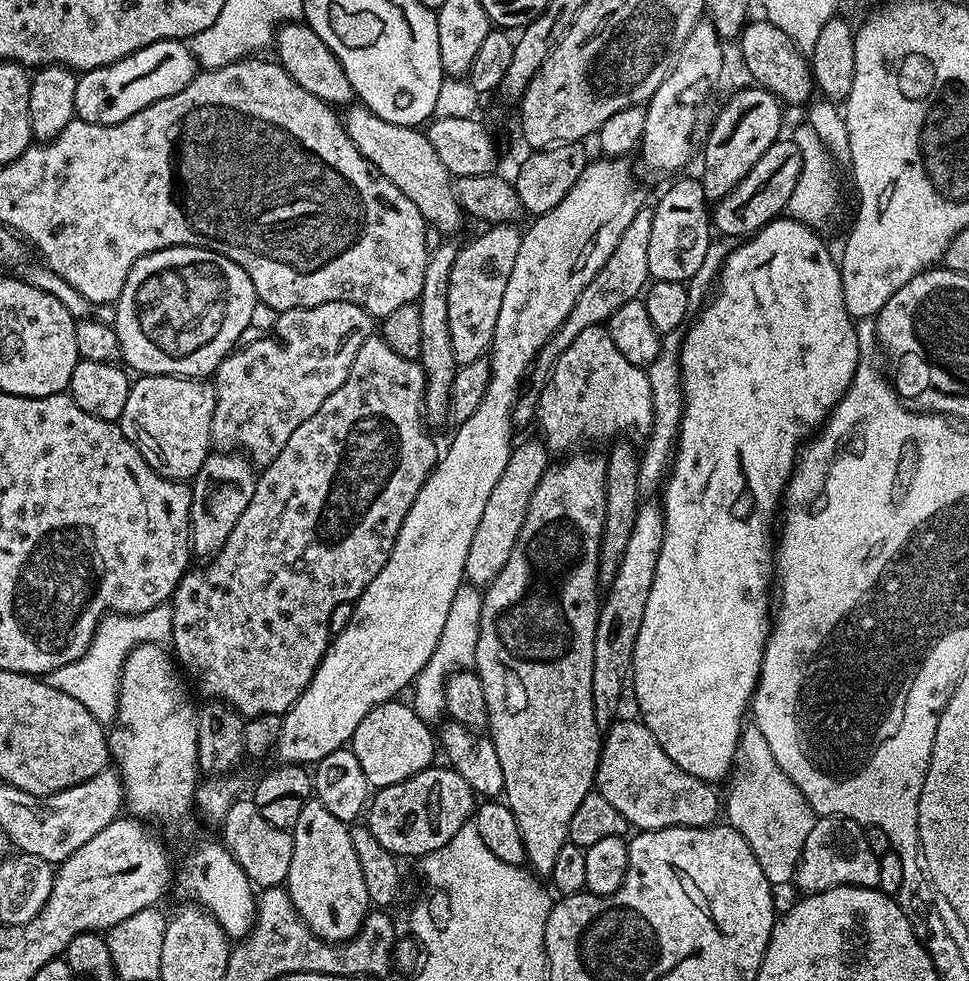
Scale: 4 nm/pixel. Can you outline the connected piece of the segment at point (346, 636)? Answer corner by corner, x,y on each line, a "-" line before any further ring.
624,158
599,159
593,159
586,166
586,170
582,170
582,174
570,190
570,194
566,194
566,198
562,198
562,202
558,202
558,206
554,206
554,210
535,217
531,221
533,224
528,229
526,227
523,229
518,248
518,258
514,258
514,270
510,270
510,282
506,282
506,291
502,293
502,307
498,310
498,326
494,326
494,338
490,349
492,373
490,374
490,382
486,386
486,394
482,394
482,402
478,402
478,410
474,410
474,414
470,414
470,418
466,418
466,422
462,422
455,429
456,437
449,442
448,449
445,452
443,449
442,455
437,459
436,467
426,478
422,490
418,490
418,498
410,506
410,510
402,522
402,530
390,550
390,558
386,562
386,566
382,566
382,570
378,570
378,578
374,578
374,582
370,582
370,586
366,586
366,590
353,603
353,617
350,618
346,628
341,633
331,637
318,670
314,670
314,678
310,678
308,689
292,703
287,712
283,713
282,730
278,734
278,742
274,749
274,756
277,756
277,761
301,766
315,766
322,758
326,758
326,754
334,754
334,750
345,747
351,741
354,730
358,730
358,722
362,722
362,718
366,718
366,714
370,714
370,710
374,710
374,706
385,704
388,700
397,699
401,695
400,691
407,684
409,687
415,681
416,675
426,666
426,662
430,662
430,658
442,638
442,626
446,626
446,617
450,614
450,602
454,602
454,594
460,589
461,584
465,583
466,554
470,550
470,542
474,539
474,530
478,530
478,518
482,518
482,510
486,507
486,502
490,499
490,494
494,490
495,484
498,483
498,478
502,478
502,470
506,470
506,462
514,447
512,408
516,405
516,400
520,396
522,385
531,373
532,366
536,362
536,355
544,349
549,338
559,330
562,322
566,322
570,310
574,310
574,302
578,298
578,294
582,294
582,290
586,290
586,286
594,278
594,274
598,274
598,270
602,270
602,266
606,266
606,258
610,258
610,254
614,254
614,246
618,246
618,238
622,234
622,230
626,230
626,226
630,226
630,222
634,222
637,212
642,207
640,196
636,193
635,186
632,185
632,176
628,173
627,163
629,161

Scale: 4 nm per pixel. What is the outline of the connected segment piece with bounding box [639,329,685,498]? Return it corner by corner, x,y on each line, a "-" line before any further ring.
683,329
665,333
661,339
659,356
646,369
650,382
651,402
654,406
654,418
652,428
646,438
648,440
646,450
640,456
639,492
644,498
653,497
650,495
661,489
675,443
679,437
681,418
684,416
684,392
680,364
684,333

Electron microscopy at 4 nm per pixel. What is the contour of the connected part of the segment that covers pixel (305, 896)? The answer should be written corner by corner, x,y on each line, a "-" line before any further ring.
313,798
302,806
302,814
290,830
294,854
286,881
288,896
308,929
321,940
343,942
356,936
370,911
362,866
358,866
348,829
345,821
334,818
320,800

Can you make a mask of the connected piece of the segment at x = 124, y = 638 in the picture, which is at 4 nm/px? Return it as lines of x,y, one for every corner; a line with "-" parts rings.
167,603
154,606
145,612
137,612
135,616
108,614
96,628
94,638
82,654
74,662
56,668
47,673
50,686
62,690
62,694
70,694
74,702
82,702
99,724
108,726
115,721
118,694
120,693
120,676
124,672
126,658
139,644
163,645
172,638
172,609

